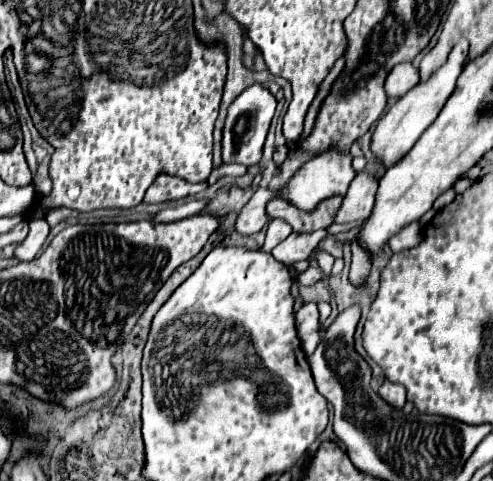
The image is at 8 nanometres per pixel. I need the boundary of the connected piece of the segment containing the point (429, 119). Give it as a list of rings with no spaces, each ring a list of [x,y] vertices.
[[[458,39],[446,59],[446,63],[436,69],[426,81],[418,83],[412,91],[408,91],[408,95],[400,97],[378,121],[374,137],[372,137],[372,151],[378,157],[378,161],[388,169],[394,163],[398,163],[412,147],[414,143],[420,139],[420,135],[434,123],[434,119],[438,117],[438,113],[442,111],[444,103],[448,101],[448,97],[452,95],[454,87],[456,87],[456,79],[460,77],[464,65],[468,61],[468,41],[466,39]]]

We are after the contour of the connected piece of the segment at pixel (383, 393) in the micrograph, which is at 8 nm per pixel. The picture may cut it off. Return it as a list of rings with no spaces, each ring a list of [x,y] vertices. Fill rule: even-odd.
[[[388,379],[382,383],[382,387],[380,387],[378,393],[380,393],[380,397],[386,403],[390,403],[396,409],[402,409],[404,403],[406,403],[406,391],[404,391],[404,387],[402,385],[396,385],[396,383],[388,381]]]

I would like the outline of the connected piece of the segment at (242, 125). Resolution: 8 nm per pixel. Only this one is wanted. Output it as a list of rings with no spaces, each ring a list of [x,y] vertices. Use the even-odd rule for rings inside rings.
[[[252,85],[244,89],[234,103],[228,107],[226,123],[222,129],[222,161],[224,163],[242,163],[242,165],[258,165],[262,157],[262,145],[266,141],[266,133],[270,121],[276,111],[274,95],[262,85]]]

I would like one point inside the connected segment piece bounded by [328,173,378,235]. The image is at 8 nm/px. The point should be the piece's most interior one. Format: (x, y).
(357, 205)

